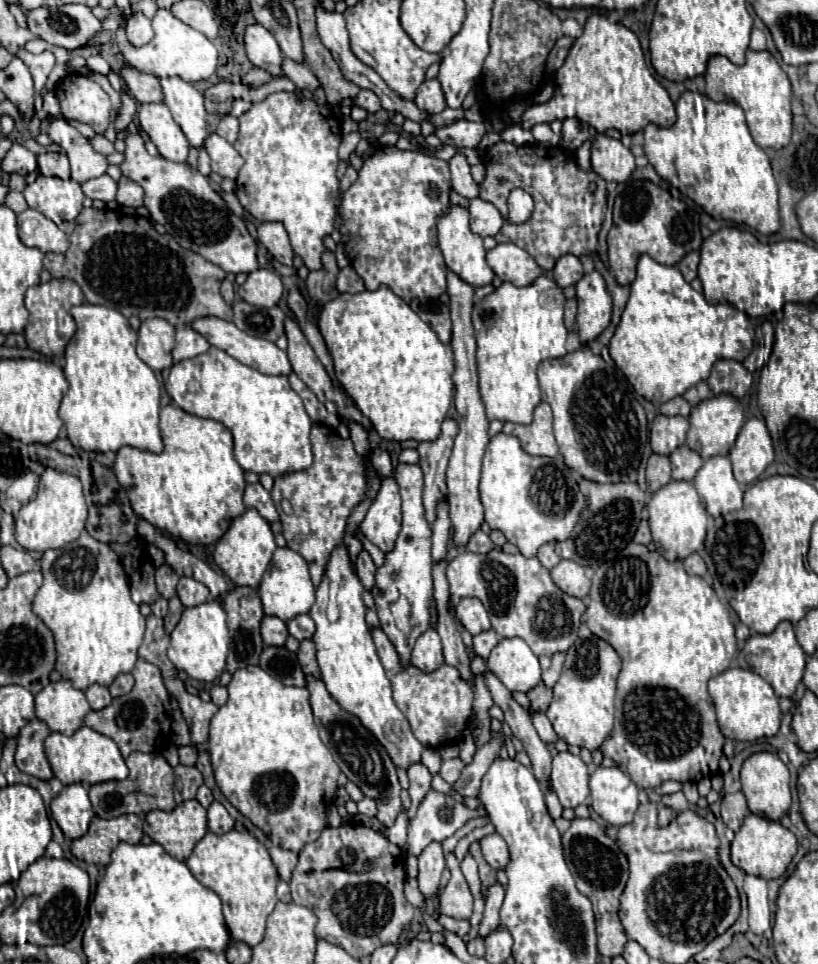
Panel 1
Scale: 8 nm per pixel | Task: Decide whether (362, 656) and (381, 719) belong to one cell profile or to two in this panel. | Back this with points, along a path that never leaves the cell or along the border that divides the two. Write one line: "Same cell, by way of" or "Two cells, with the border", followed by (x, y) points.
Same cell, by way of (367, 688)

